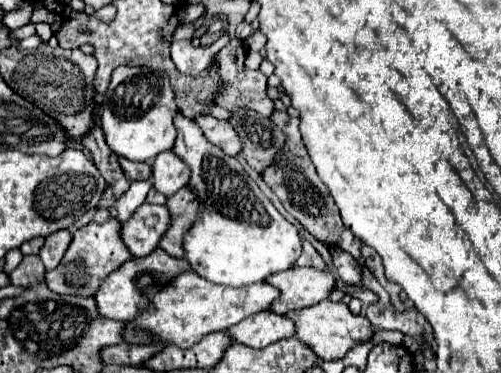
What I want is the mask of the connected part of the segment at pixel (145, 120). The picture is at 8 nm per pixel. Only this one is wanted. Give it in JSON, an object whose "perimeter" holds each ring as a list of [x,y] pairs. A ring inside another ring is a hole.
{"perimeter":[[[117,67],[101,105],[101,129],[109,149],[131,161],[151,161],[157,153],[169,151],[177,139],[173,119],[179,113],[173,93],[165,71],[153,71],[149,67]]]}

